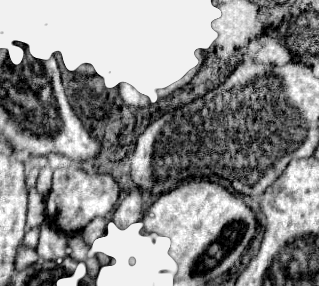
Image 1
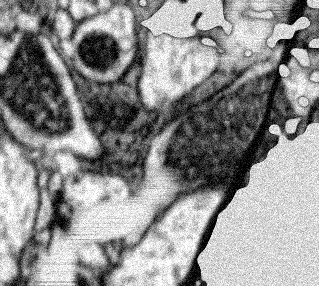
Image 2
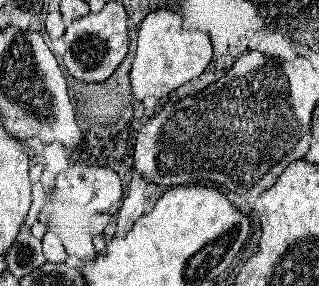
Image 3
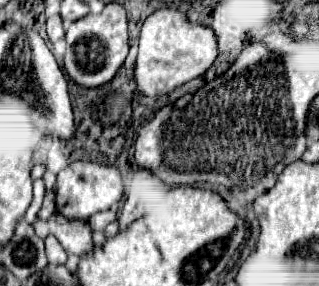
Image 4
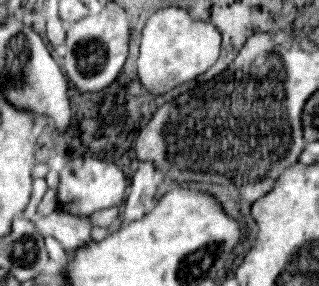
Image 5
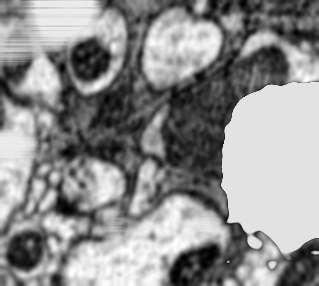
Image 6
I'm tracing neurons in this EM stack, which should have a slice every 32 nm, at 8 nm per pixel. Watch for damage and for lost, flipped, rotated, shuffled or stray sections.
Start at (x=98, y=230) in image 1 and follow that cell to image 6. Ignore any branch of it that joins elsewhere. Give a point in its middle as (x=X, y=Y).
(x=109, y=214)

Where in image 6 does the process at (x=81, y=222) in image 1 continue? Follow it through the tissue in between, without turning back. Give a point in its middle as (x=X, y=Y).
(x=90, y=182)

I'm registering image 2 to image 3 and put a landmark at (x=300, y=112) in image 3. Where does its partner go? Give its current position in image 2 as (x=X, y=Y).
(x=294, y=110)

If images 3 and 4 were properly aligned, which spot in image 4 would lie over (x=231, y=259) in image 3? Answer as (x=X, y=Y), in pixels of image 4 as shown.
(x=231, y=259)

